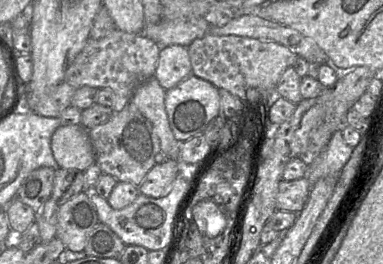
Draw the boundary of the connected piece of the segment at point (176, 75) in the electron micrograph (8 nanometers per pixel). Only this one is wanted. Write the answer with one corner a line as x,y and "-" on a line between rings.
173,44
161,47
154,77
164,90
175,87
192,74
188,47

